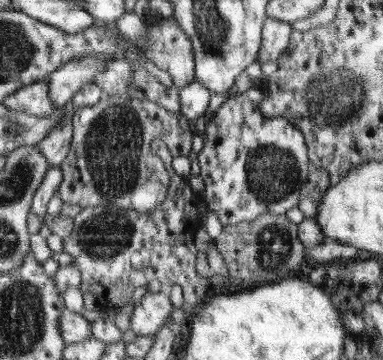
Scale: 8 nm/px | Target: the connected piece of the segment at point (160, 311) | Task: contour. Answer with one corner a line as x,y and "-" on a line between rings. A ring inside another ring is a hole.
147,292
134,306
134,313
130,317
130,331
136,336
154,336
161,325
172,320
173,308
170,294

